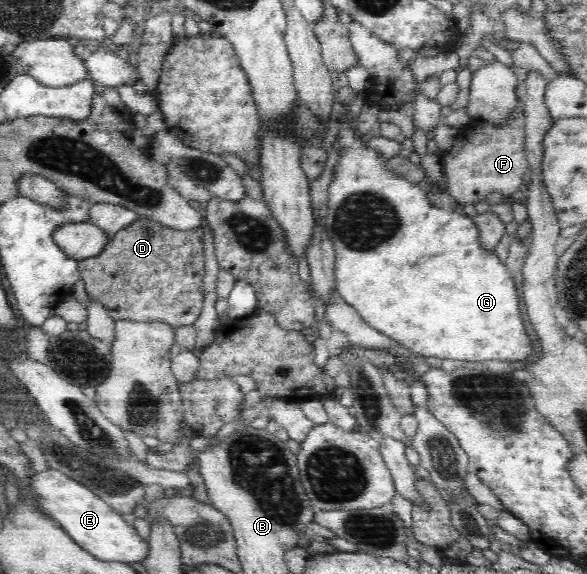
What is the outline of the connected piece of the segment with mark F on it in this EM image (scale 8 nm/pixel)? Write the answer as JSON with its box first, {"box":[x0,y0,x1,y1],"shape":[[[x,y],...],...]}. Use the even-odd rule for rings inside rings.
{"box":[442,108,529,205],"shape":[[[520,108],[512,109],[506,122],[503,125],[484,122],[467,131],[463,129],[465,139],[456,139],[449,151],[442,153],[442,177],[447,183],[442,193],[444,198],[456,205],[477,205],[479,201],[485,201],[489,193],[511,195],[521,189],[523,179],[529,171],[524,144],[524,113]]]}

